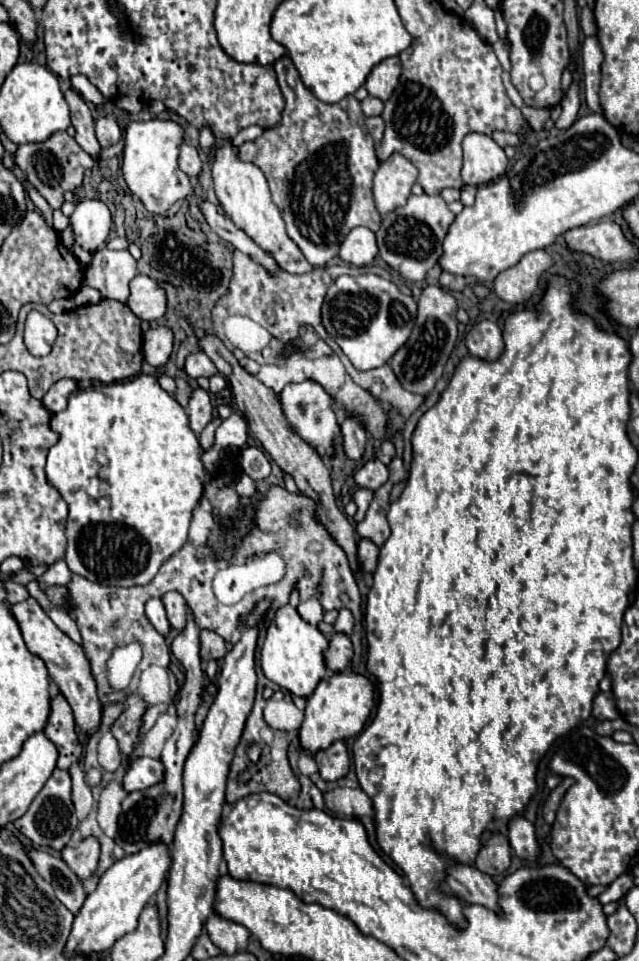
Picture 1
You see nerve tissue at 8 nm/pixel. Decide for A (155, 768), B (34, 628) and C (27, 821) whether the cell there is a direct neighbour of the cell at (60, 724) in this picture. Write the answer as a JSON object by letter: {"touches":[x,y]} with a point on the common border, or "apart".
{"A":"apart","B":{"touches":[68,705]},"C":{"touches":[62,769]}}

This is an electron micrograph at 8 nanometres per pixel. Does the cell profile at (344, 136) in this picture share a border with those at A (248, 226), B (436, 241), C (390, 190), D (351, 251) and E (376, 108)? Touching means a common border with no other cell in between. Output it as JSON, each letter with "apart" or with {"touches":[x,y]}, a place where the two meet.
{"A":{"touches":[276,206]},"B":{"touches":[380,224]},"C":{"touches":[372,192]},"D":{"touches":[348,234]},"E":{"touches":[362,110]}}

